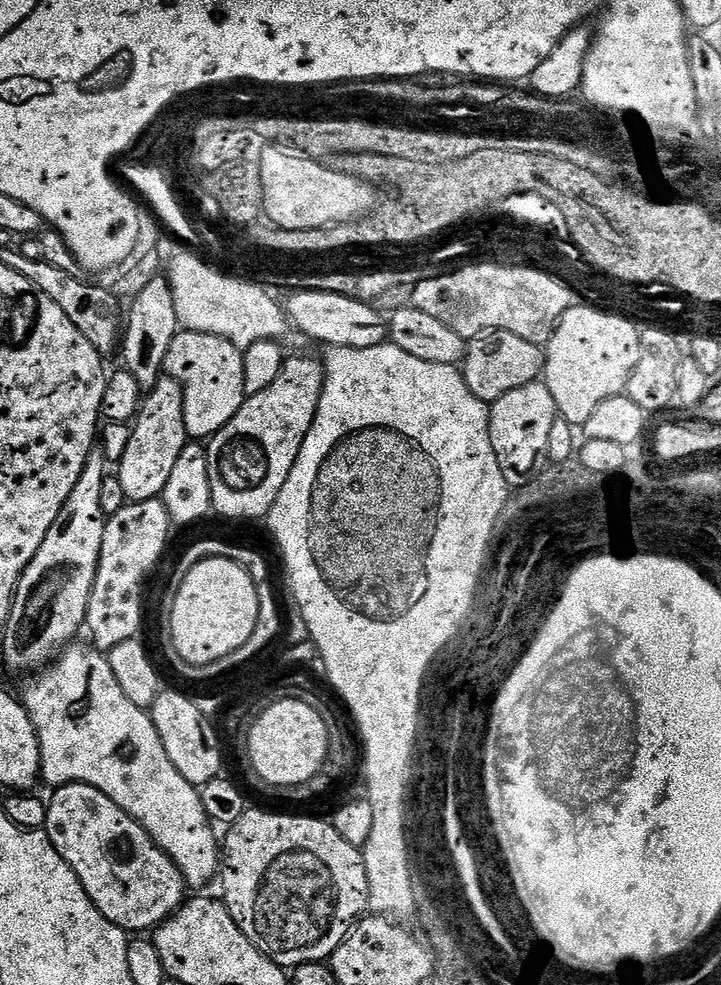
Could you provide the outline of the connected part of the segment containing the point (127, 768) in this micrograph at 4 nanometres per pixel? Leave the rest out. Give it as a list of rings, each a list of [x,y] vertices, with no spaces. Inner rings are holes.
[[[91,646],[76,647],[65,648],[51,664],[37,671],[29,679],[33,680],[22,695],[23,706],[38,734],[43,783],[59,786],[65,782],[79,782],[102,790],[106,798],[126,810],[130,818],[138,821],[151,834],[152,841],[176,863],[189,889],[207,889],[204,887],[215,876],[217,879],[222,864],[222,848],[218,836],[212,833],[213,825],[202,806],[199,787],[186,782],[186,778],[174,770],[174,762],[166,758],[166,746],[162,746],[162,738],[158,738],[151,715],[126,698],[122,686],[118,686],[118,678],[114,678],[114,670],[110,670],[107,655]]]

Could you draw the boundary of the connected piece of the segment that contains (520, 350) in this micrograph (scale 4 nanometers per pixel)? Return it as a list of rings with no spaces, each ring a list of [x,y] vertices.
[[[489,331],[467,341],[462,361],[464,381],[466,386],[470,386],[470,394],[474,394],[474,398],[490,406],[502,398],[502,394],[510,394],[510,390],[518,390],[518,386],[541,379],[544,354],[545,349],[541,345],[526,342],[526,338],[518,338],[518,334]]]

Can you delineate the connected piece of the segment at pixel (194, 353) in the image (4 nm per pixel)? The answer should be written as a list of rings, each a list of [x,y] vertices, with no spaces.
[[[181,330],[176,333],[170,350],[166,353],[164,372],[173,376],[182,386],[186,434],[193,441],[204,442],[216,435],[245,402],[244,375],[242,374],[243,351],[226,338]]]

